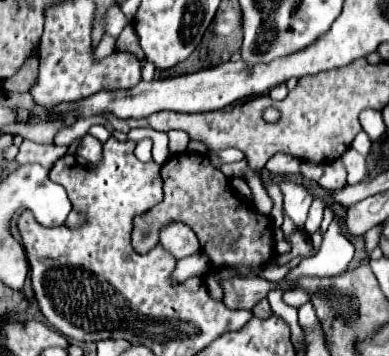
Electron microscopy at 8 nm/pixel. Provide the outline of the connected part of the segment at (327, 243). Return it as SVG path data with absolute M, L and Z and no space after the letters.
M334 215L330 227L322 237L320 251L310 259L302 259L294 269L288 271L284 281L298 281L302 277L340 275L348 269L352 257L354 257L354 245L344 233L340 217Z

